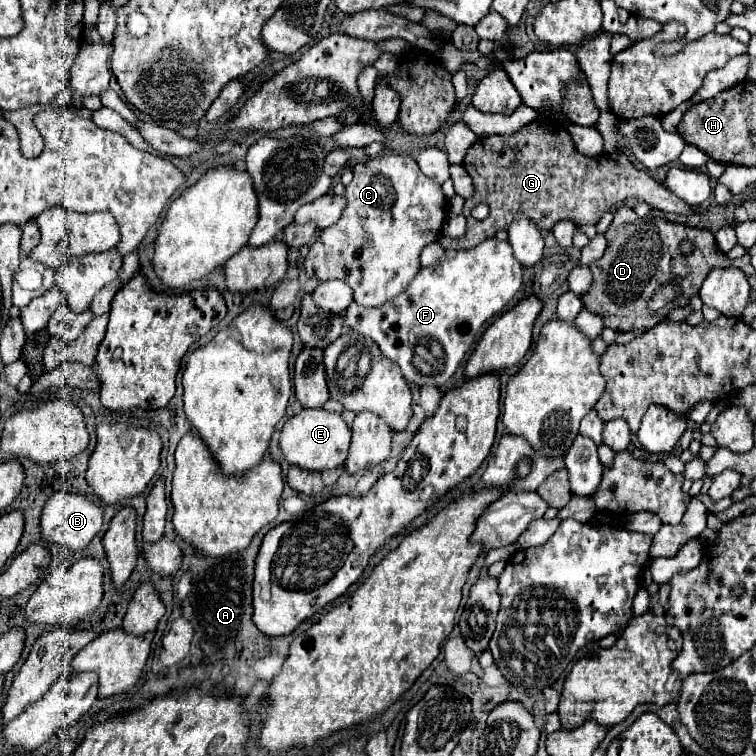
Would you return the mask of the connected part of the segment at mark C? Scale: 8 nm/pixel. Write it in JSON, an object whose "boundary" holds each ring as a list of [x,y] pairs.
{"boundary":[[[406,154],[370,158],[366,162],[356,164],[354,180],[346,186],[344,198],[348,200],[348,206],[340,222],[320,230],[320,234],[310,246],[308,256],[304,258],[304,268],[308,274],[316,276],[318,280],[338,278],[348,282],[354,290],[354,300],[358,304],[364,304],[368,308],[382,306],[394,294],[400,294],[414,278],[414,274],[418,274],[422,246],[434,242],[436,230],[442,232],[444,218],[446,218],[446,198],[442,194],[440,184],[420,174],[416,160]]]}

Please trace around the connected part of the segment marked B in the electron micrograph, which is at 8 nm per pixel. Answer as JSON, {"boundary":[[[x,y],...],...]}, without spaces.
{"boundary":[[[56,492],[44,506],[42,512],[42,540],[52,544],[64,544],[68,548],[80,550],[84,546],[90,544],[90,540],[98,534],[100,526],[102,526],[102,508],[90,500],[84,492]]]}

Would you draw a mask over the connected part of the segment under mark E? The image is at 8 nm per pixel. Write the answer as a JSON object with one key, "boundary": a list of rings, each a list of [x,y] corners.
{"boundary":[[[302,408],[296,416],[288,418],[280,434],[280,450],[288,464],[300,466],[304,470],[328,470],[344,464],[350,446],[350,428],[340,414],[328,412],[324,408]]]}

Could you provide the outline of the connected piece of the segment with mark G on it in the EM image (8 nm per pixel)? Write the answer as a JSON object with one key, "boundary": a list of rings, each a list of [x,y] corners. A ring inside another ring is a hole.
{"boundary":[[[544,116],[508,136],[494,134],[478,138],[464,158],[464,168],[474,184],[474,194],[464,202],[464,216],[468,220],[466,234],[456,240],[450,240],[450,236],[438,238],[438,244],[446,250],[472,248],[482,240],[492,238],[500,228],[508,228],[514,214],[520,210],[524,210],[524,214],[528,214],[542,230],[554,228],[560,220],[570,220],[576,226],[598,224],[604,212],[614,210],[616,204],[628,198],[642,200],[662,212],[684,216],[698,212],[698,208],[680,202],[676,194],[652,180],[646,172],[636,170],[624,154],[618,160],[610,160],[604,154],[596,158],[580,154],[566,130],[566,124]],[[480,202],[490,206],[490,214],[482,222],[470,216],[470,210]]]}

